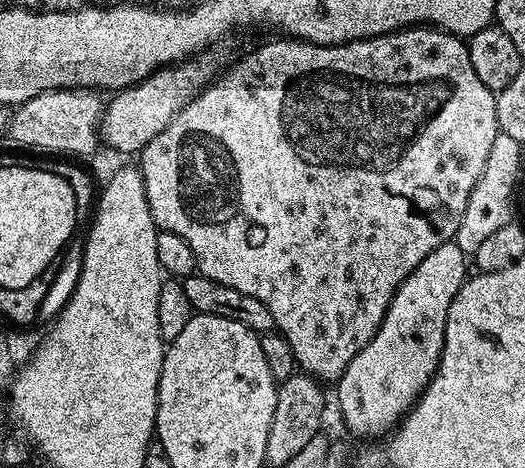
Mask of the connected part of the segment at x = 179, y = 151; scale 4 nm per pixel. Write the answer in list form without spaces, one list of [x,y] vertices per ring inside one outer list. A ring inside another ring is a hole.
[[[428,25],[407,27],[389,35],[377,35],[374,39],[338,43],[336,47],[306,43],[292,37],[277,37],[274,43],[255,48],[224,75],[225,72],[204,87],[170,121],[167,129],[163,129],[159,137],[139,152],[139,170],[145,178],[145,196],[153,224],[160,230],[179,233],[179,237],[191,245],[200,274],[211,277],[211,281],[219,281],[219,285],[231,285],[231,289],[239,289],[239,293],[247,293],[263,301],[263,305],[271,309],[274,328],[291,345],[297,367],[320,382],[335,383],[346,371],[347,365],[351,365],[351,357],[355,357],[355,353],[359,353],[359,349],[375,337],[398,285],[410,275],[415,265],[419,265],[419,261],[423,261],[423,257],[427,257],[427,253],[455,239],[468,197],[483,175],[487,155],[498,133],[497,96],[487,89],[487,85],[483,85],[483,81],[479,81],[475,69],[471,69],[468,46],[458,36]],[[309,199],[314,199],[314,208],[309,207]],[[369,259],[371,269],[375,267],[381,277],[357,277],[357,267],[361,263],[369,263]],[[369,281],[373,281],[373,291],[377,291],[373,295],[375,323],[355,325],[355,321],[361,319],[361,309],[357,309],[361,307],[361,291],[371,289]]]

